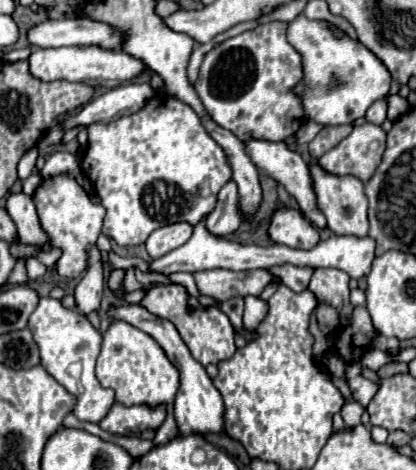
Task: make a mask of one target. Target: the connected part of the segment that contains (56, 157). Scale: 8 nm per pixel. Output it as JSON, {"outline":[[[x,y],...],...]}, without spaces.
{"outline":[[[54,151],[48,155],[44,169],[40,171],[42,177],[56,177],[56,175],[68,175],[68,177],[76,177],[80,173],[80,165],[74,153],[66,153],[66,151]]]}

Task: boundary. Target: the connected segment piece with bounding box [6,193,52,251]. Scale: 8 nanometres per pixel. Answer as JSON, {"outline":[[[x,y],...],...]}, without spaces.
{"outline":[[[24,193],[10,195],[8,203],[6,203],[6,211],[18,227],[20,243],[32,245],[38,251],[50,251],[52,249],[48,235],[40,227],[40,219],[36,215],[36,207],[32,203],[32,197],[28,197]]]}

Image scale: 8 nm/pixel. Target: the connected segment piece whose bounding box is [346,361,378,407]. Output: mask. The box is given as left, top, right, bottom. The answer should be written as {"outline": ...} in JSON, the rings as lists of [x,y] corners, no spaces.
{"outline":[[[356,361],[356,363],[350,363],[350,365],[346,367],[346,377],[348,377],[348,385],[350,385],[350,391],[352,391],[354,399],[356,399],[362,407],[366,407],[366,405],[370,403],[370,399],[376,395],[378,385],[376,385],[374,381],[364,379],[364,377],[360,375],[360,363],[358,363],[358,361]]]}

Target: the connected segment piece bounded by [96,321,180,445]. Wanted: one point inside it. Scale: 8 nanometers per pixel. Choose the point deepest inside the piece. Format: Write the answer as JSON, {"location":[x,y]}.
{"location":[132,363]}

